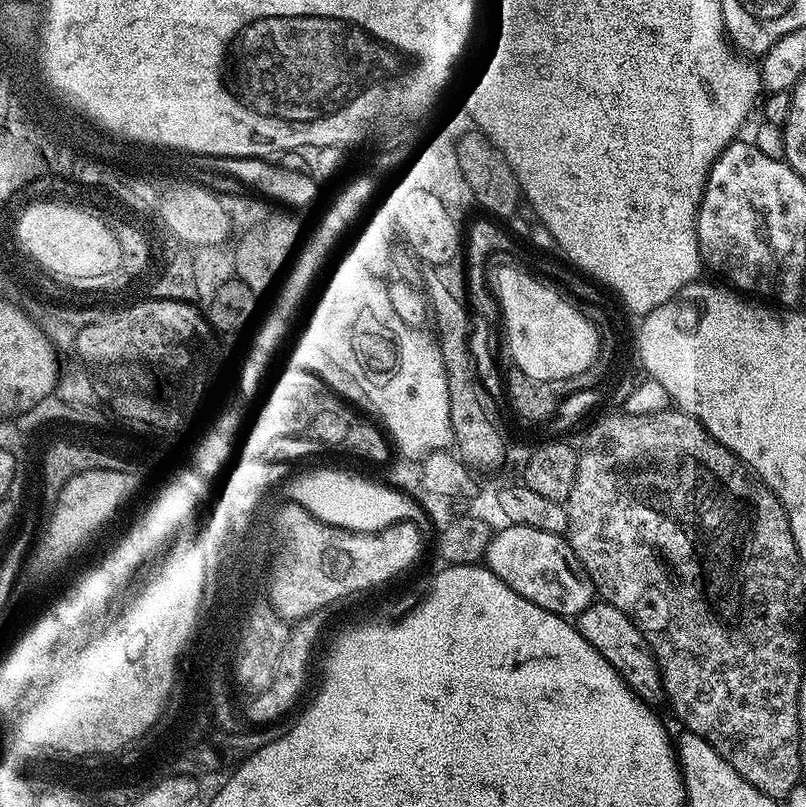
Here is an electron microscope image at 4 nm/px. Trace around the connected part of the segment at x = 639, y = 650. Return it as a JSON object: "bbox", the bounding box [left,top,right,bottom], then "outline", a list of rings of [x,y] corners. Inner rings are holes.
{"bbox":[574,602,665,706],"outline":[[[594,602],[575,617],[574,627],[580,631],[582,638],[586,638],[586,642],[590,642],[590,646],[594,646],[594,650],[598,650],[602,658],[606,658],[606,662],[610,662],[610,666],[614,666],[614,670],[620,673],[621,678],[645,704],[656,706],[659,700],[665,699],[664,682],[660,679],[660,667],[656,665],[651,646],[635,622],[615,603]]]}

